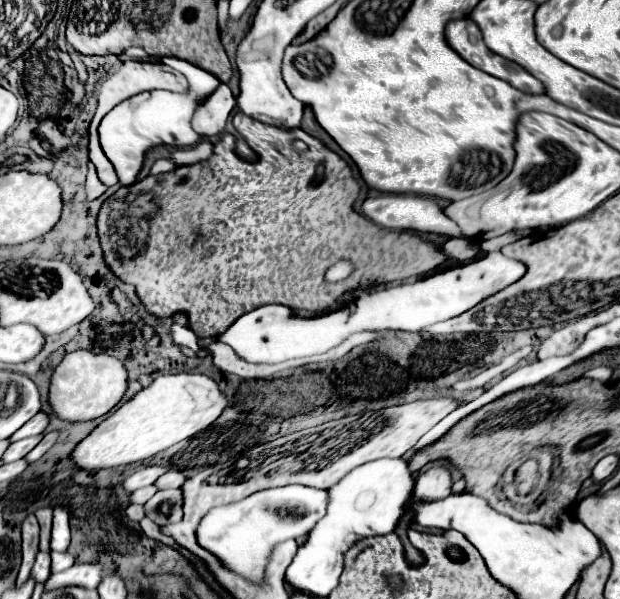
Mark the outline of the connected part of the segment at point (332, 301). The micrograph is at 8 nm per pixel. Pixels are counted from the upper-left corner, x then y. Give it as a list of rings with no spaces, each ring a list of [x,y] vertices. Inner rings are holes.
[[[241,111],[233,117],[233,125],[245,137],[253,155],[239,155],[237,139],[225,133],[215,143],[213,155],[207,161],[179,167],[163,177],[149,175],[129,187],[121,187],[99,211],[97,227],[105,261],[121,281],[135,285],[149,313],[157,317],[185,313],[197,337],[217,337],[237,317],[265,303],[281,303],[295,311],[303,309],[321,315],[333,311],[343,293],[357,291],[361,285],[423,277],[439,271],[451,259],[467,263],[481,253],[479,247],[463,237],[449,239],[443,247],[437,247],[409,231],[387,231],[355,213],[355,179],[343,175],[343,169],[349,169],[349,165],[321,139],[301,127],[285,129],[267,125]],[[293,141],[305,143],[307,151],[297,151]],[[319,165],[325,169],[321,181],[317,181]],[[339,259],[351,259],[357,269],[345,283],[329,285],[323,281],[323,275]]]

